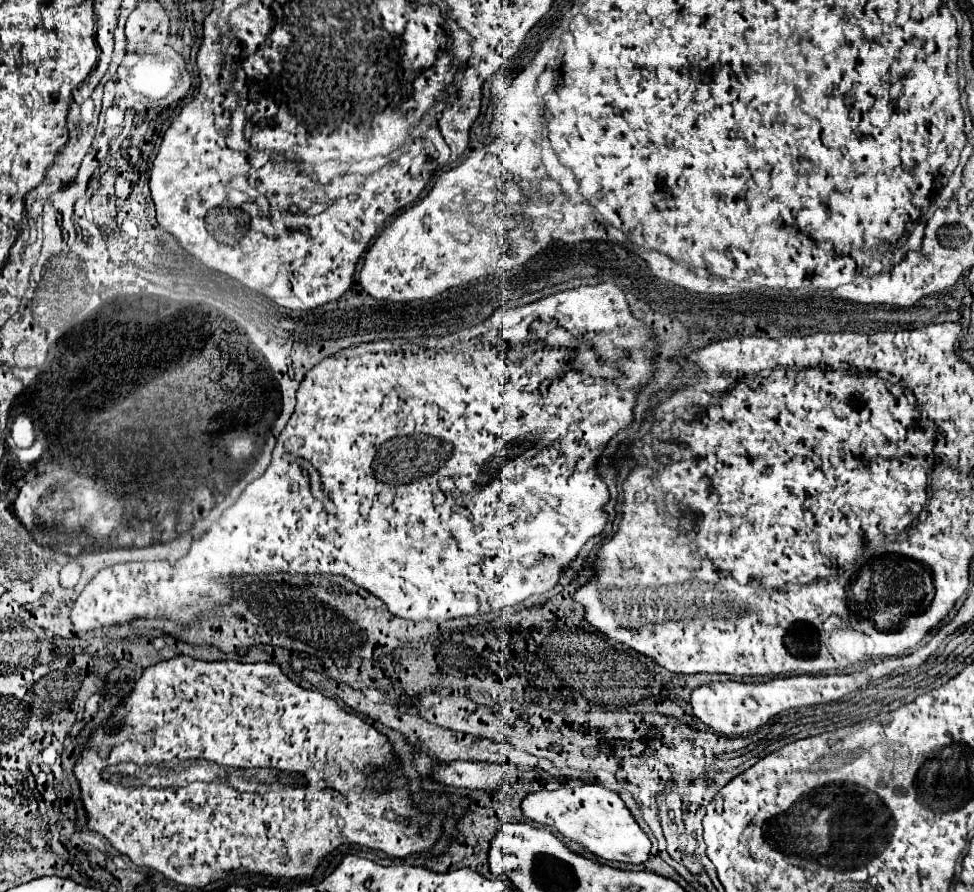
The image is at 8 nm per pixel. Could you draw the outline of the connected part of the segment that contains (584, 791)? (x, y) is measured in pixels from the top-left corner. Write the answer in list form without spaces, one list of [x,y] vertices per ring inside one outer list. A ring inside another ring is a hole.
[[[584,784],[580,788],[560,788],[556,792],[534,792],[522,800],[522,814],[540,824],[550,826],[560,832],[566,840],[572,840],[592,852],[596,858],[608,862],[628,862],[642,864],[650,854],[650,840],[642,828],[632,818],[630,810],[624,806],[620,796],[604,786]]]

